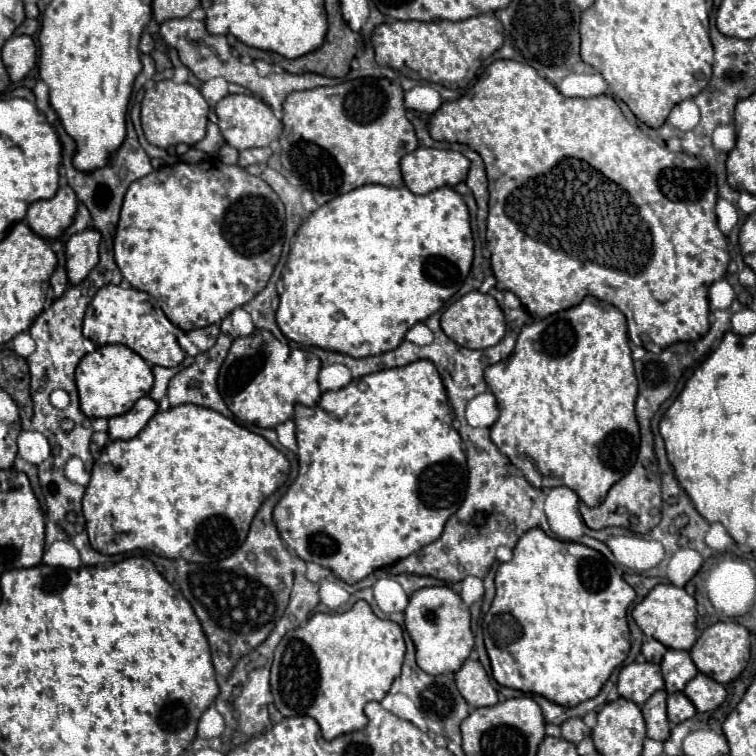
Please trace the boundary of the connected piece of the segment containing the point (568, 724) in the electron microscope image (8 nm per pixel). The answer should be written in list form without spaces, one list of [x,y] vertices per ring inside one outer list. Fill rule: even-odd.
[[[573,717],[573,719],[567,719],[563,725],[561,725],[561,737],[571,741],[571,743],[579,743],[581,739],[585,739],[587,735],[591,733],[591,729],[583,723],[583,719],[579,717]]]

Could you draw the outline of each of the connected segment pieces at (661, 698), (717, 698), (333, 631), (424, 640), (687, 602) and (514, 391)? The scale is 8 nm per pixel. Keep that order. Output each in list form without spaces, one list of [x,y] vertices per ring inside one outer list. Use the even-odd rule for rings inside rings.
[[[655,691],[643,705],[643,717],[647,725],[647,737],[655,741],[665,741],[669,737],[669,719],[667,719],[667,709],[665,709],[667,693],[665,691]]]
[[[697,673],[697,675],[687,683],[687,687],[685,687],[683,693],[691,699],[691,703],[695,705],[695,709],[697,709],[699,713],[717,709],[717,707],[725,701],[725,697],[727,697],[725,687],[723,687],[721,683],[717,683],[715,679],[703,675],[703,673]]]
[[[357,601],[351,609],[343,613],[315,613],[307,619],[303,629],[299,627],[287,631],[275,649],[275,661],[271,667],[271,691],[275,697],[275,707],[281,711],[283,717],[313,717],[327,741],[363,729],[367,725],[367,717],[363,713],[365,703],[381,701],[389,693],[391,683],[401,673],[403,655],[403,629],[395,621],[379,619],[365,601]]]
[[[423,587],[411,595],[405,609],[405,629],[415,643],[417,665],[425,673],[455,673],[463,665],[475,645],[469,619],[469,607],[465,607],[465,603],[461,603],[461,597],[449,587]]]
[[[659,583],[649,591],[649,595],[635,605],[633,619],[641,627],[647,639],[657,639],[665,643],[669,649],[685,649],[689,651],[695,643],[695,621],[697,621],[697,609],[695,599],[681,587],[675,587],[671,583]]]
[[[585,297],[579,305],[567,309],[567,311],[549,315],[545,319],[535,319],[533,323],[529,323],[521,329],[513,353],[507,359],[485,369],[485,381],[491,389],[491,393],[495,395],[497,407],[499,407],[499,419],[491,427],[491,439],[497,445],[497,449],[505,457],[509,457],[509,461],[517,469],[523,471],[525,479],[529,479],[529,483],[533,487],[545,489],[545,487],[561,487],[563,485],[563,487],[573,489],[585,505],[597,507],[603,503],[611,485],[617,483],[633,467],[633,463],[637,459],[637,451],[639,451],[639,425],[635,421],[637,379],[635,379],[635,369],[633,369],[633,359],[631,359],[631,345],[629,345],[629,337],[627,337],[627,321],[625,321],[625,315],[617,307],[613,307],[605,301],[599,301],[597,297]]]

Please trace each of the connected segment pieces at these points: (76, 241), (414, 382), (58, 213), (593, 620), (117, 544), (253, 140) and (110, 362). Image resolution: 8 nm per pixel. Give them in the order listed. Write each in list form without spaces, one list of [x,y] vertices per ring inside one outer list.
[[[87,227],[81,233],[69,237],[65,245],[67,275],[71,283],[79,283],[99,263],[99,241],[101,233],[95,227]]]
[[[419,359],[417,363],[409,363],[405,367],[395,367],[395,369],[369,373],[369,375],[365,375],[361,379],[351,381],[343,389],[325,391],[321,395],[319,403],[313,405],[313,407],[307,407],[307,405],[299,403],[299,405],[295,405],[293,421],[295,421],[295,427],[297,427],[295,435],[297,435],[297,445],[299,445],[299,451],[297,451],[299,475],[273,509],[275,527],[279,529],[281,539],[297,553],[297,557],[301,557],[303,561],[313,561],[313,563],[317,563],[321,567],[331,569],[339,579],[343,579],[349,585],[365,579],[375,569],[389,567],[395,561],[399,561],[399,559],[403,559],[407,555],[413,555],[415,549],[421,549],[427,543],[435,541],[441,535],[445,521],[457,511],[457,505],[461,503],[461,499],[465,495],[465,489],[467,489],[467,463],[465,463],[461,437],[451,427],[453,413],[451,413],[451,405],[447,401],[447,393],[445,393],[445,387],[441,383],[441,377],[439,377],[435,365],[429,363],[427,359]]]
[[[69,185],[59,187],[51,199],[35,201],[27,211],[29,227],[43,239],[53,241],[71,225],[77,213],[77,197]]]
[[[531,529],[519,537],[513,559],[499,565],[495,587],[495,599],[483,617],[483,637],[493,679],[499,685],[543,695],[563,707],[575,707],[595,697],[611,671],[625,661],[631,645],[627,607],[635,599],[635,591],[599,551],[581,543],[549,537],[543,529]]]
[[[191,403],[171,407],[169,411],[157,411],[137,437],[111,441],[101,451],[99,459],[95,461],[95,465],[91,469],[91,481],[89,481],[89,485],[85,489],[85,497],[83,497],[83,515],[87,521],[87,533],[89,533],[91,547],[97,549],[99,553],[105,553],[105,555],[125,553],[125,551],[133,551],[133,549],[147,549],[147,551],[167,557],[167,559],[183,557],[193,563],[213,563],[217,559],[225,559],[225,557],[233,555],[233,551],[237,551],[237,547],[241,547],[241,543],[245,541],[249,525],[253,521],[253,515],[261,507],[263,499],[269,497],[279,485],[283,485],[283,481],[287,481],[287,477],[289,477],[287,457],[283,453],[279,453],[271,443],[267,443],[261,435],[237,425],[233,419],[229,419],[213,409],[191,405]]]
[[[227,95],[217,103],[215,113],[219,117],[219,129],[223,139],[239,151],[249,147],[267,147],[281,135],[283,129],[281,121],[273,115],[273,111],[253,95]]]
[[[103,345],[93,353],[85,355],[75,371],[75,383],[79,391],[79,407],[89,417],[115,417],[127,413],[135,401],[143,395],[149,395],[153,387],[151,367],[129,347],[125,345]]]

